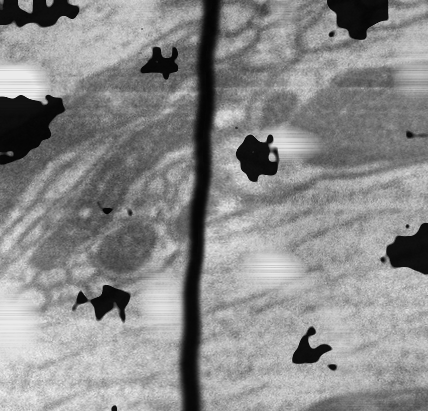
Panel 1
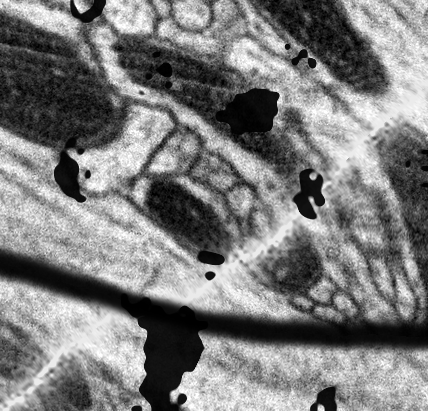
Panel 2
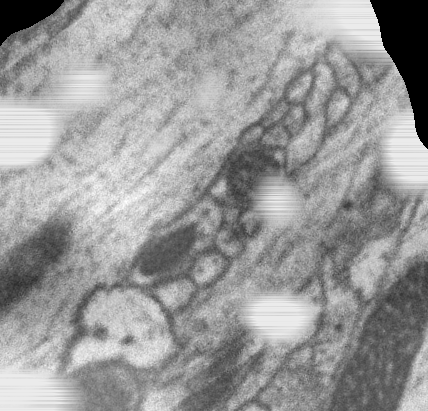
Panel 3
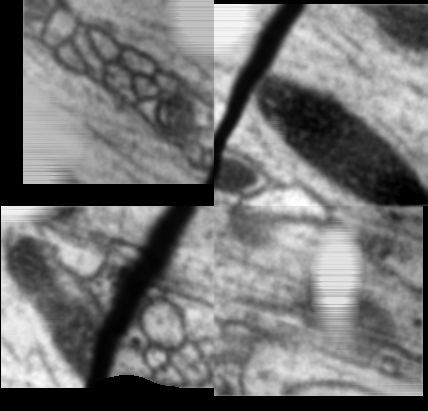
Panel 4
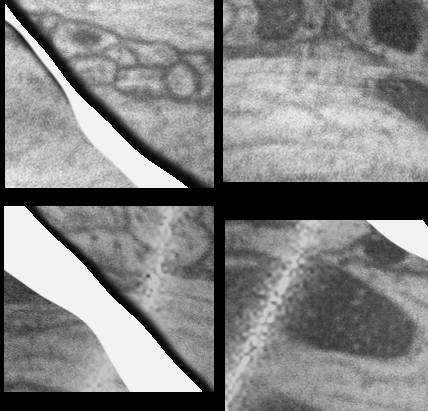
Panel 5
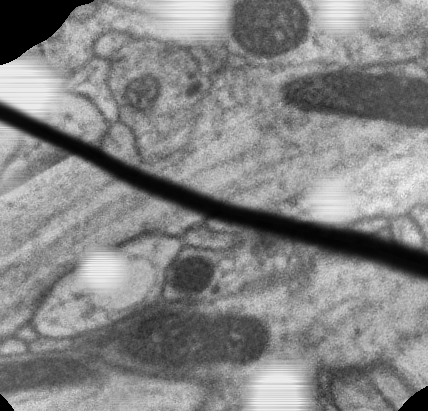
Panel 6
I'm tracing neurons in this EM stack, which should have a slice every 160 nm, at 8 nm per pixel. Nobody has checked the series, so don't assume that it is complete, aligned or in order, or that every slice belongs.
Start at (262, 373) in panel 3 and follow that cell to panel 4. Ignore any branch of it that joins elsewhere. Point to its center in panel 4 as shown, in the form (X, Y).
(206, 327)

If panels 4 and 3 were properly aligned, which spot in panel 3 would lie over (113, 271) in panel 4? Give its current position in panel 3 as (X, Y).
(346, 304)

